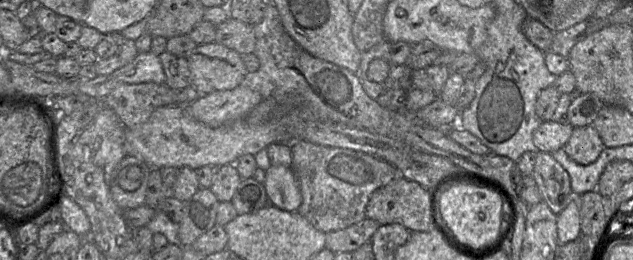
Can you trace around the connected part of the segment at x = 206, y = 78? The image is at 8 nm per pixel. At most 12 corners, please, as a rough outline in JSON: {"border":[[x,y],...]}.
{"border":[[215,41],[187,61],[203,95],[232,90],[247,73],[242,55]]}

